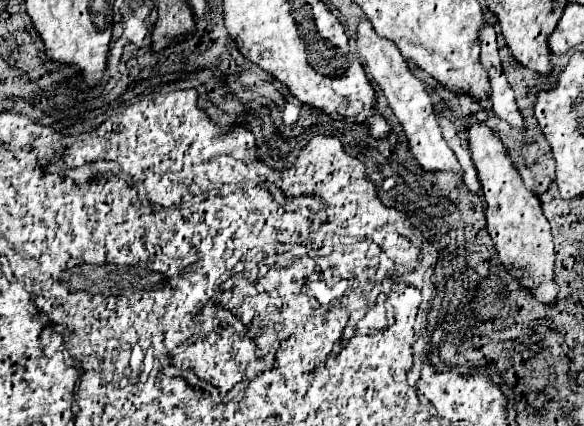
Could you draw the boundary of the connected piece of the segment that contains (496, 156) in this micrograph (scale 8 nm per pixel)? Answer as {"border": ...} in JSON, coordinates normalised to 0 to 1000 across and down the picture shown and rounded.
{"border":[[[808,272],[808,296],[798,310],[805,333],[805,362],[818,399],[818,418],[825,432],[825,451],[836,479],[832,526],[839,559],[853,587],[853,606],[866,638],[884,653],[911,695],[938,718],[949,718],[955,704],[959,671],[949,653],[949,573],[942,549],[942,526],[928,502],[928,484],[921,465],[897,437],[887,399],[877,390],[856,324]]]}

